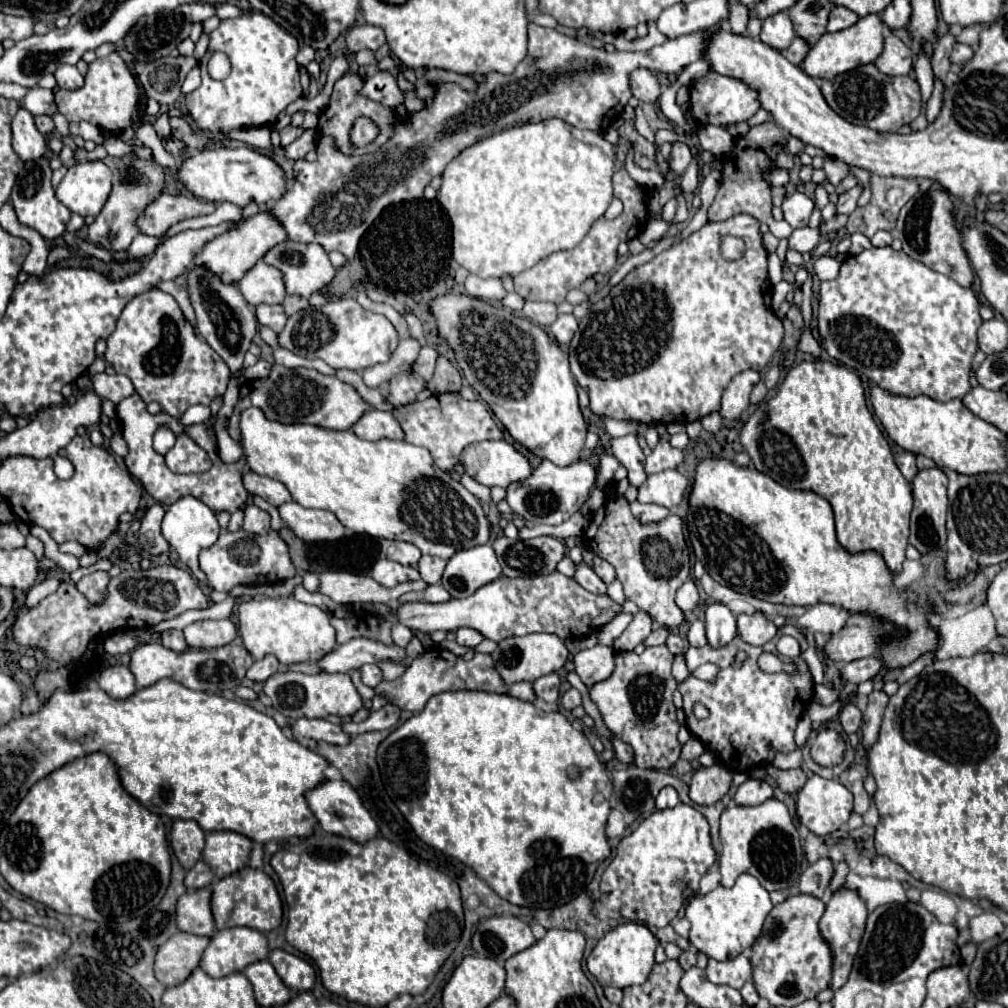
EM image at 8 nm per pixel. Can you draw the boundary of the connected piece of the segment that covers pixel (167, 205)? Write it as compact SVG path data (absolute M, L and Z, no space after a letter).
M163 193L159 199L155 199L137 225L141 227L141 233L145 235L155 235L161 237L171 225L189 219L189 217L199 217L199 215L209 215L213 213L215 205L213 203L203 203L197 199L187 199L183 195L167 195Z

